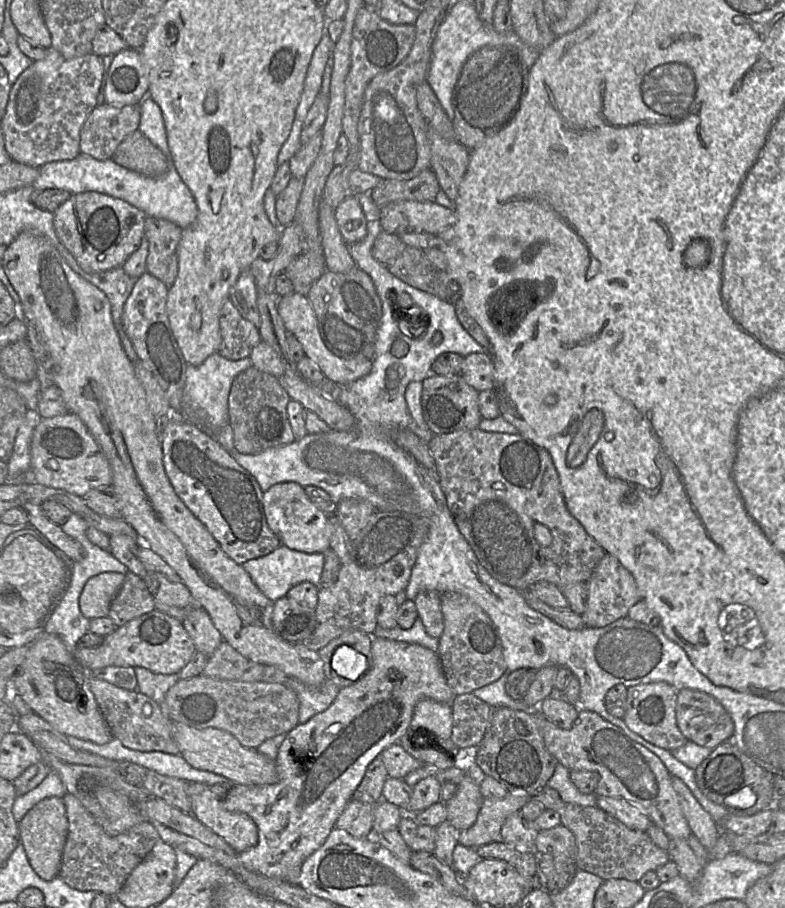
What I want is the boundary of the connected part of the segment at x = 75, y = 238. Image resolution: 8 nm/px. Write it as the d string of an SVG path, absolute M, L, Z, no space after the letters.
M98 192L72 194L53 214L55 234L78 265L87 273L122 267L145 236L147 215L130 203Z

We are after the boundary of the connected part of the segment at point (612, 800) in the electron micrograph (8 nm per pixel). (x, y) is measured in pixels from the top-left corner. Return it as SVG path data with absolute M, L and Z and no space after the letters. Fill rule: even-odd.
M597 796L597 806L630 829L646 832L652 823L645 812L623 798Z

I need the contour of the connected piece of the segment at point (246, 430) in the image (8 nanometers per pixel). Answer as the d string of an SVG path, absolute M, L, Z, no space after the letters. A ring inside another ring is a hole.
M254 366L240 373L233 381L228 399L228 425L233 432L234 449L242 454L257 454L266 449L288 445L296 440L288 419L287 405L291 400L279 377L262 372Z

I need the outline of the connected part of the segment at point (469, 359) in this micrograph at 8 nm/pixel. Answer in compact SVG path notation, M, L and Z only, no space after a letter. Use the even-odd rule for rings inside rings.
M487 352L467 355L460 376L478 392L494 389L495 365L492 356Z

